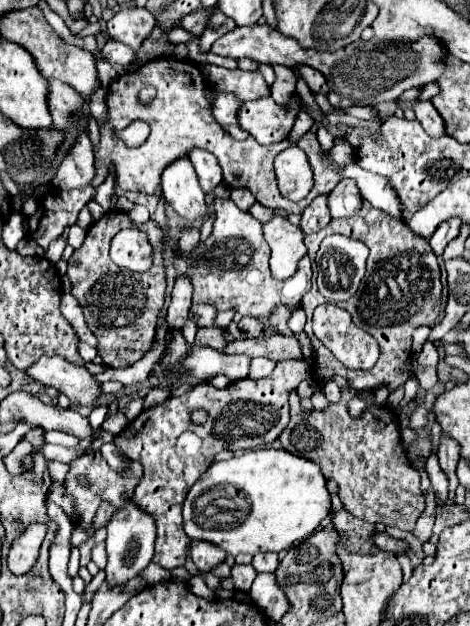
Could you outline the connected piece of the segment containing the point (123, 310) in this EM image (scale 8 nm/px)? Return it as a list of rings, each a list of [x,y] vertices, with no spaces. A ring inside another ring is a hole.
[[[119,210],[107,212],[101,220],[91,224],[91,228],[87,230],[87,238],[85,238],[83,246],[79,250],[75,250],[73,256],[69,258],[71,294],[81,304],[89,330],[99,340],[99,344],[97,344],[99,356],[111,368],[131,366],[133,362],[143,358],[143,354],[151,348],[151,344],[155,342],[157,318],[159,318],[159,312],[163,308],[165,288],[167,288],[165,258],[163,258],[165,232],[155,220],[149,220],[147,224],[137,226],[139,230],[147,230],[149,240],[153,242],[155,258],[153,258],[151,270],[137,274],[137,272],[123,270],[111,262],[111,258],[109,258],[111,238],[121,228],[131,228],[131,226],[137,226],[137,224],[133,224],[125,212],[119,212]]]

